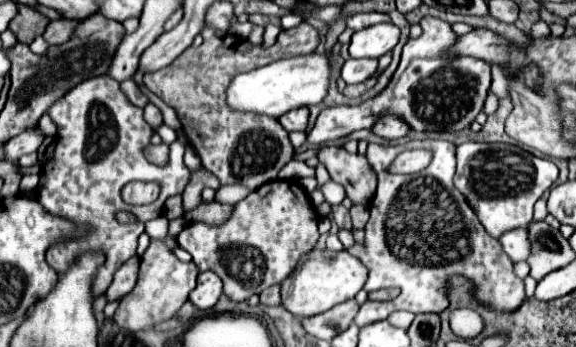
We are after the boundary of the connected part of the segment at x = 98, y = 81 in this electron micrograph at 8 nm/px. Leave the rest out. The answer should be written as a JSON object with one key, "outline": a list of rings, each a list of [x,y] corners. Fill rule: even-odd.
{"outline":[[[110,75],[92,77],[82,81],[74,89],[70,89],[62,99],[58,99],[48,115],[56,121],[58,143],[52,161],[42,167],[40,185],[38,185],[38,201],[46,207],[46,211],[70,219],[74,223],[90,223],[92,233],[88,239],[70,241],[62,245],[54,245],[46,253],[48,265],[62,275],[70,265],[70,259],[78,255],[78,251],[86,251],[86,247],[102,247],[106,255],[106,263],[98,269],[94,277],[94,297],[100,297],[108,285],[112,283],[114,271],[136,255],[136,239],[144,233],[144,223],[162,215],[164,201],[172,195],[180,195],[190,181],[190,171],[184,165],[183,157],[186,144],[173,142],[169,146],[169,161],[166,166],[158,167],[146,161],[144,147],[150,145],[148,123],[142,117],[142,109],[132,105],[126,95],[120,91],[120,83],[110,79]],[[130,181],[158,181],[162,191],[160,197],[150,205],[128,205],[122,201],[122,187]],[[126,209],[132,211],[138,221],[136,223],[118,223],[116,211]]]}

